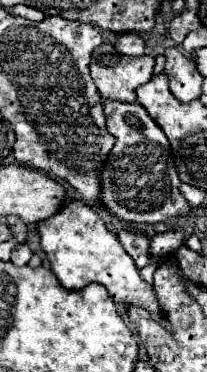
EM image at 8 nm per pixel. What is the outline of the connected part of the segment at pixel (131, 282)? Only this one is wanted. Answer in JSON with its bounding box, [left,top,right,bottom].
[38,201,172,333]

